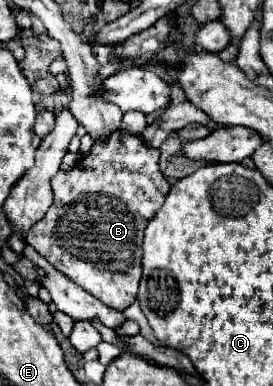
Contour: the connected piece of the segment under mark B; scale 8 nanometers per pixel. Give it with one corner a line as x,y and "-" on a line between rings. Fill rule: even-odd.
123,130
115,132
113,136
109,136
107,140
99,142
99,144
95,142
95,146
91,148
91,152
89,152
83,160
79,160
79,162
75,164
75,168
71,168
71,170
67,170
67,172
61,172
61,170
59,170
57,176
51,180
53,194
55,194
53,206
47,210
47,214
43,216
43,220
39,220
37,224
31,226
31,230
29,230
27,236
25,236
27,244
31,244
53,268
57,268
59,272
63,272
69,280
73,280
73,282
79,284
83,290
87,290
87,292
93,294
95,298
103,300
103,304
107,304
109,308
115,308
115,310
125,310
125,308
129,308
129,306
137,300
137,286
139,286
139,280
141,280
141,266
143,266
143,264
141,264
141,254
143,254
143,250
141,250
141,244
143,244
143,230
145,230
147,222
157,214
157,210
163,206
165,192
169,192
169,182
167,182
167,178
159,172
159,164
157,164
157,162
159,162
159,150
147,148
139,136
129,134
129,132
123,132

